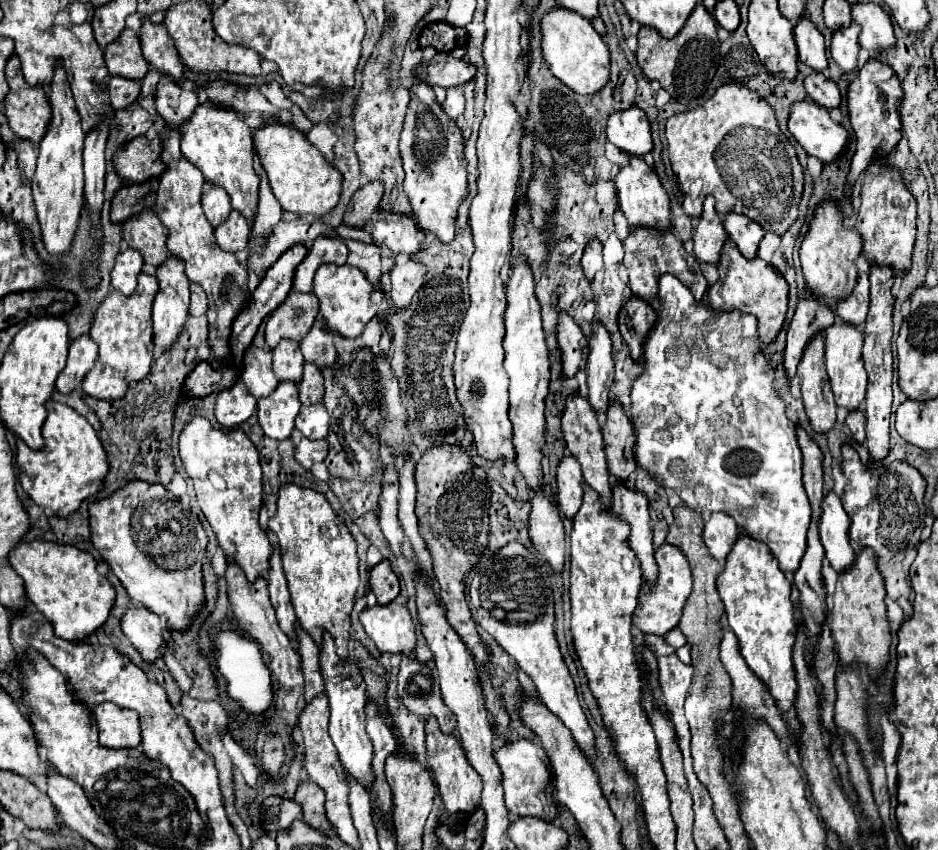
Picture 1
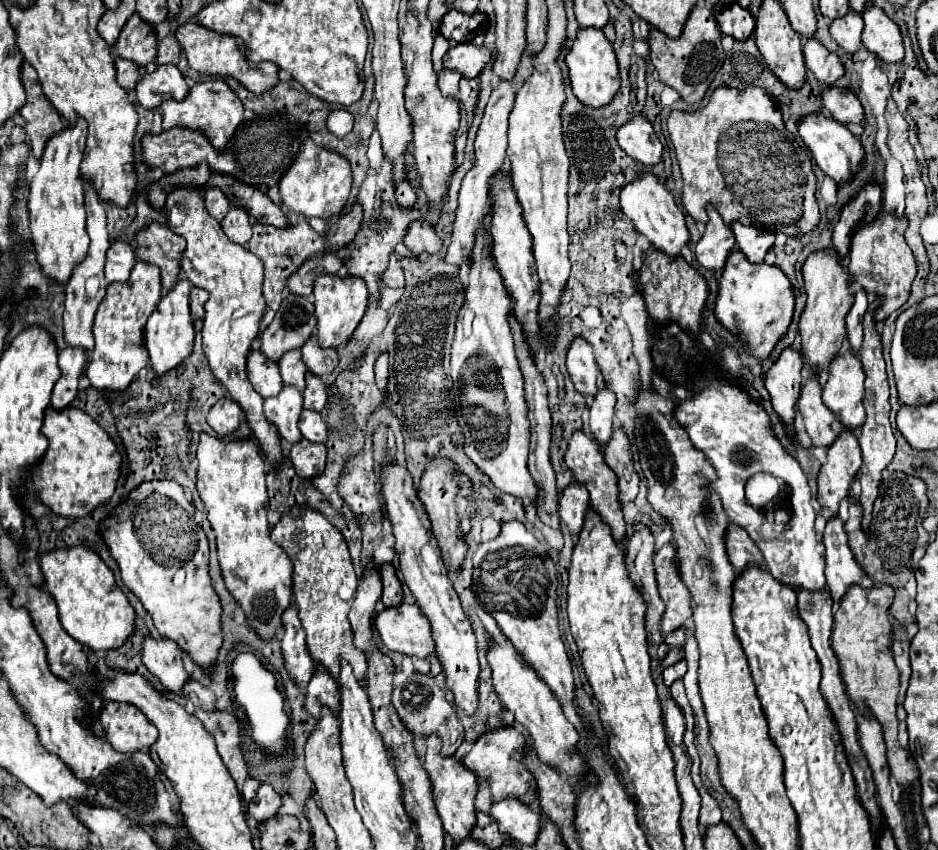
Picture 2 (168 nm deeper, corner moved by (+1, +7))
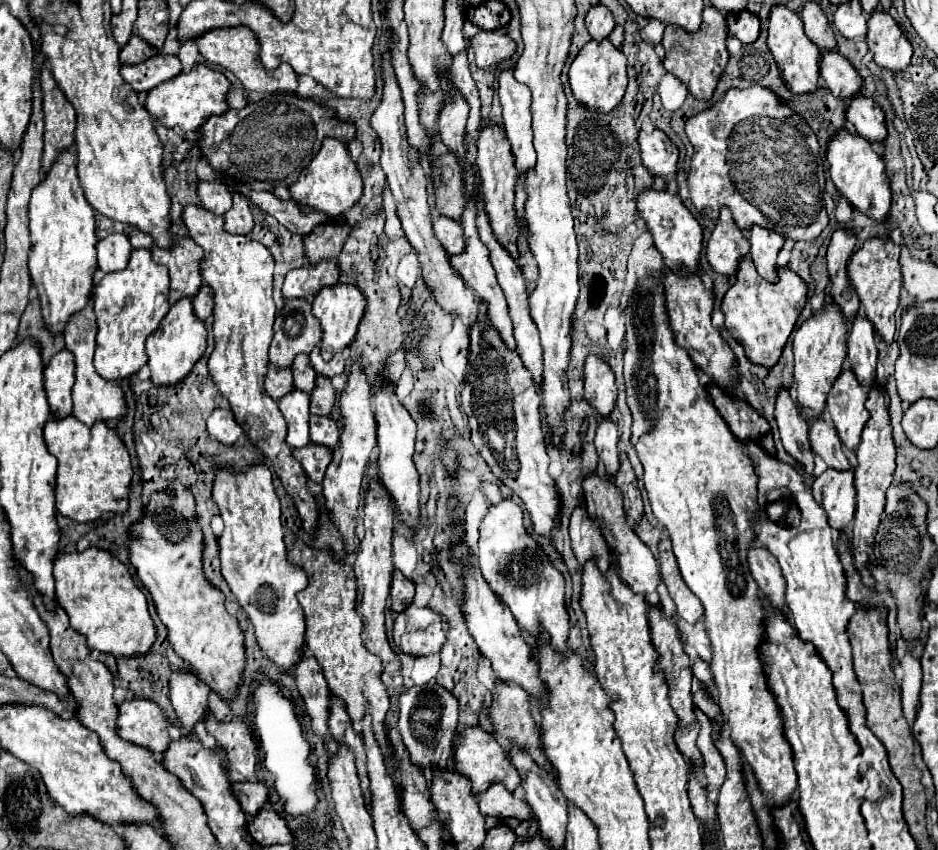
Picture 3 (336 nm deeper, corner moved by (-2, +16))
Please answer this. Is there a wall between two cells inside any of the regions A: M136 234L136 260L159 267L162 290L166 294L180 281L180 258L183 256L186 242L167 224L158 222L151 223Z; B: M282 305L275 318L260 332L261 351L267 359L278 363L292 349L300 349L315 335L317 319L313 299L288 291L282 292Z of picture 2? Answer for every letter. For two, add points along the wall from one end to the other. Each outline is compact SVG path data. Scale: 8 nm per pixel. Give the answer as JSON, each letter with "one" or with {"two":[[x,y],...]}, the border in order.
{"A":"one","B":"one"}

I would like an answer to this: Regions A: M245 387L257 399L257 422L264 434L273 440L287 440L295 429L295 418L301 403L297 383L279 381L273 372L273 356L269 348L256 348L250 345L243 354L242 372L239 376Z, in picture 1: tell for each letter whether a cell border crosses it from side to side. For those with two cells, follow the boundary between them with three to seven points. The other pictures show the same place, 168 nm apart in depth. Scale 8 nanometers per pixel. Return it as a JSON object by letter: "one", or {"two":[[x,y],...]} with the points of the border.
{"A":{"two":[[279,381],[270,394],[257,399]]}}

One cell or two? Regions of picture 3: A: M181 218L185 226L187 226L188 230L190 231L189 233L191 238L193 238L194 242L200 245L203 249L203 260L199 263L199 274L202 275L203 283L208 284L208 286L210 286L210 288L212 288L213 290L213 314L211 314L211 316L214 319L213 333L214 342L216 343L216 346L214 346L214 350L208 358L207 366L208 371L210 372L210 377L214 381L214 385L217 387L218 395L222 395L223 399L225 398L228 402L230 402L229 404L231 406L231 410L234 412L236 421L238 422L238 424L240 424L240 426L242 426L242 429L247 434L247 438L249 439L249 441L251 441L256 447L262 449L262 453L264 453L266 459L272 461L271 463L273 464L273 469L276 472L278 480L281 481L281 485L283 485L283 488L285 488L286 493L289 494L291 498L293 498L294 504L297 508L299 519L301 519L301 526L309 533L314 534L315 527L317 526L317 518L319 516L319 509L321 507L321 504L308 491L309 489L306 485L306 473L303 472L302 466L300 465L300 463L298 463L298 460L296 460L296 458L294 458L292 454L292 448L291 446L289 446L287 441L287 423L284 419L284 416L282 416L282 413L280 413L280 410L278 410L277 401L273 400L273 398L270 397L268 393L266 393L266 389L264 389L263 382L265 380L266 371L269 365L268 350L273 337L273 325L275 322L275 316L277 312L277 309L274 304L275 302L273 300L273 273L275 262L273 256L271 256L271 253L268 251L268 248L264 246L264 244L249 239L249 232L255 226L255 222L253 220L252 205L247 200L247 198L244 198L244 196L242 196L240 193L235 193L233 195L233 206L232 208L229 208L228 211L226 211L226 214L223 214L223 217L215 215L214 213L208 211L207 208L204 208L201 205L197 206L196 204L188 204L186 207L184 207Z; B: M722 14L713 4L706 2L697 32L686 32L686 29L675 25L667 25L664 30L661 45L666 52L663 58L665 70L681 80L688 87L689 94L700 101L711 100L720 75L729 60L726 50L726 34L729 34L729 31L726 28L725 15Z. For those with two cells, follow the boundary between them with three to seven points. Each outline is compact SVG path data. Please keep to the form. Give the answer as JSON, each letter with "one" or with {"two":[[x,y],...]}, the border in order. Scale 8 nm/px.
{"A":{"two":[[223,217],[222,226],[225,231],[248,235]]},"B":"one"}

